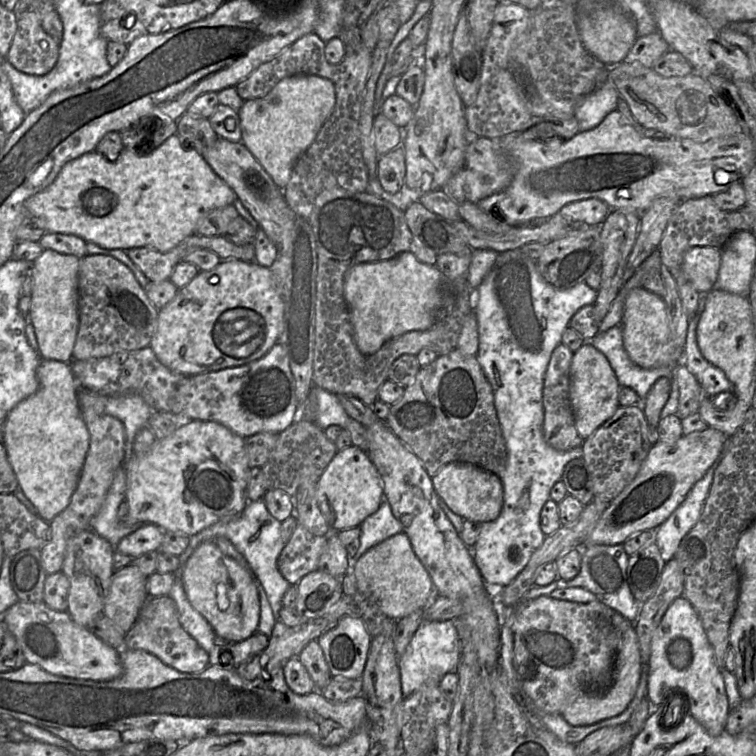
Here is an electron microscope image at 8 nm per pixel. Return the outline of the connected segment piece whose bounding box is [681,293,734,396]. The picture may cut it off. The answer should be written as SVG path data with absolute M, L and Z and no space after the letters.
M700 293L696 313L690 317L686 342L683 350L683 361L687 370L694 375L704 395L714 396L721 392L733 392L734 386L723 370L707 361L697 345L696 330L702 312L704 311L708 293Z

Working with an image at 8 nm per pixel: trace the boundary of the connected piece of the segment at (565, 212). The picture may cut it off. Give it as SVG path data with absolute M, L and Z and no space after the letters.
M588 198L565 205L560 209L559 214L576 223L601 227L611 211L602 200Z

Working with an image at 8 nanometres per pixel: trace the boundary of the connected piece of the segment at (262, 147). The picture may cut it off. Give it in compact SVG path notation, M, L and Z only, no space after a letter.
M295 75L279 81L264 97L244 101L238 112L241 142L275 184L285 189L295 163L316 139L336 102L333 82L316 75Z

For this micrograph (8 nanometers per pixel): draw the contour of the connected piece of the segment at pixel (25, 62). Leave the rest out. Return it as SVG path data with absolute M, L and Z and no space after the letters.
M33 11L18 14L17 29L6 60L20 72L45 75L56 65L60 44L48 35Z

